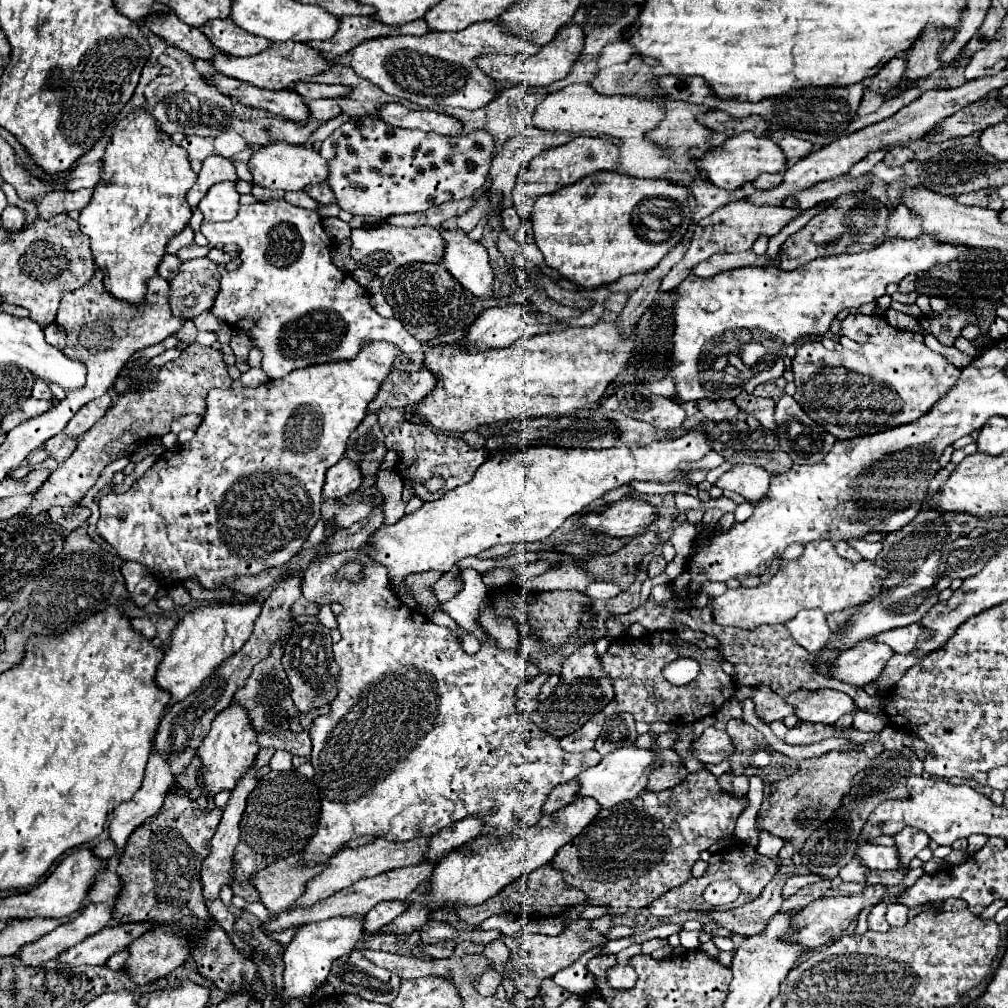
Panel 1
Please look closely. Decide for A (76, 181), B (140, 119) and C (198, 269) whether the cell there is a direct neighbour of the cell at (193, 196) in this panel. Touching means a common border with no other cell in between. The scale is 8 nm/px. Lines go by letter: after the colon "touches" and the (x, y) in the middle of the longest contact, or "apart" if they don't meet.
A: apart
B: touches (187, 191)
C: apart

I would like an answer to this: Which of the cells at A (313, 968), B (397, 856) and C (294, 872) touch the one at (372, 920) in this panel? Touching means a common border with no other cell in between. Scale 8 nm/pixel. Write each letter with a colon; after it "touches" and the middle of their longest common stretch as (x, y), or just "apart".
A: touches (364, 927)
B: apart
C: apart

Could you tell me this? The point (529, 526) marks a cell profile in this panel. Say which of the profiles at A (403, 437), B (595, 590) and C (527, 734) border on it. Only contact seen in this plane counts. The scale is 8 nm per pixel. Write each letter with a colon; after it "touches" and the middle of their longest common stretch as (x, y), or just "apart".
A: touches (461, 485)
B: apart
C: touches (381, 566)

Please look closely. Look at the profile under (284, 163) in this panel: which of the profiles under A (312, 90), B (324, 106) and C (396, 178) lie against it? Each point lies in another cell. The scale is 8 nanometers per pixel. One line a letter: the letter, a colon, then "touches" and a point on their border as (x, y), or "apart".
A: apart
B: apart
C: touches (326, 163)

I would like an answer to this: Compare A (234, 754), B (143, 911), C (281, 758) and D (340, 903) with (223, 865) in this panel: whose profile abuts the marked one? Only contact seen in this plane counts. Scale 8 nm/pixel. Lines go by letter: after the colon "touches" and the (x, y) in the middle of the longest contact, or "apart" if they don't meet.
A: touches (249, 770)
B: touches (206, 856)
C: touches (272, 756)
D: apart

